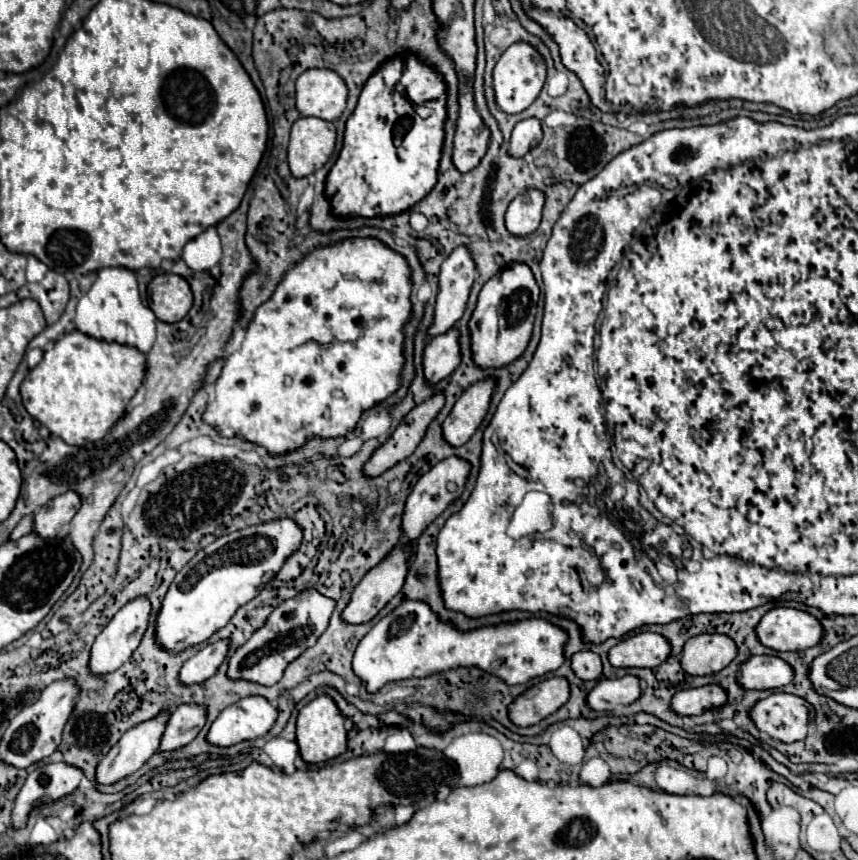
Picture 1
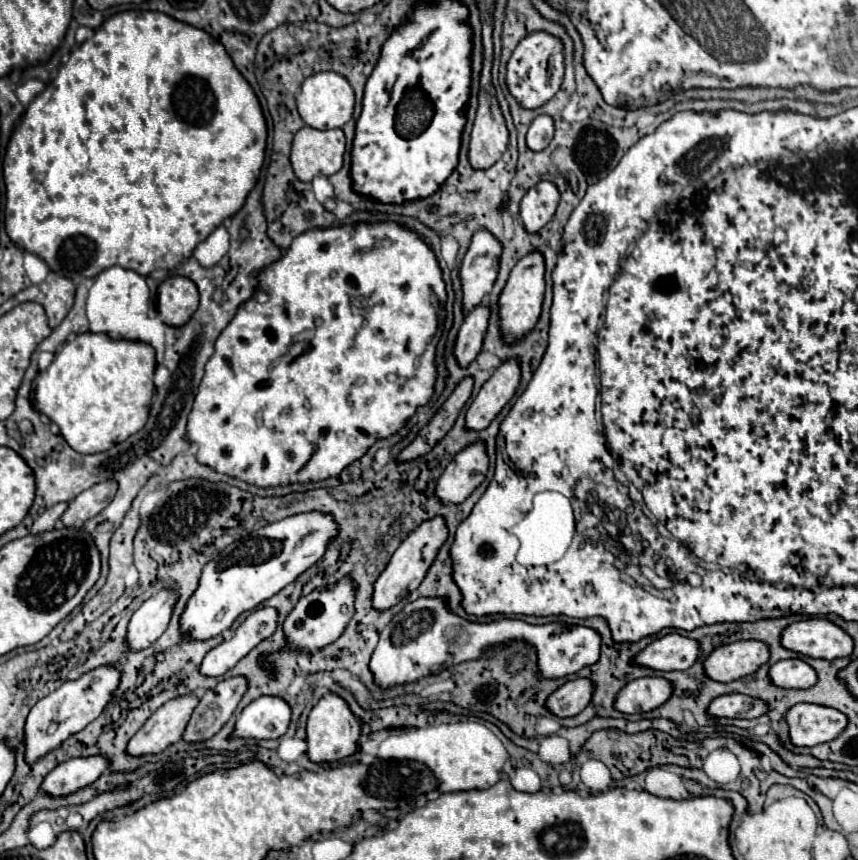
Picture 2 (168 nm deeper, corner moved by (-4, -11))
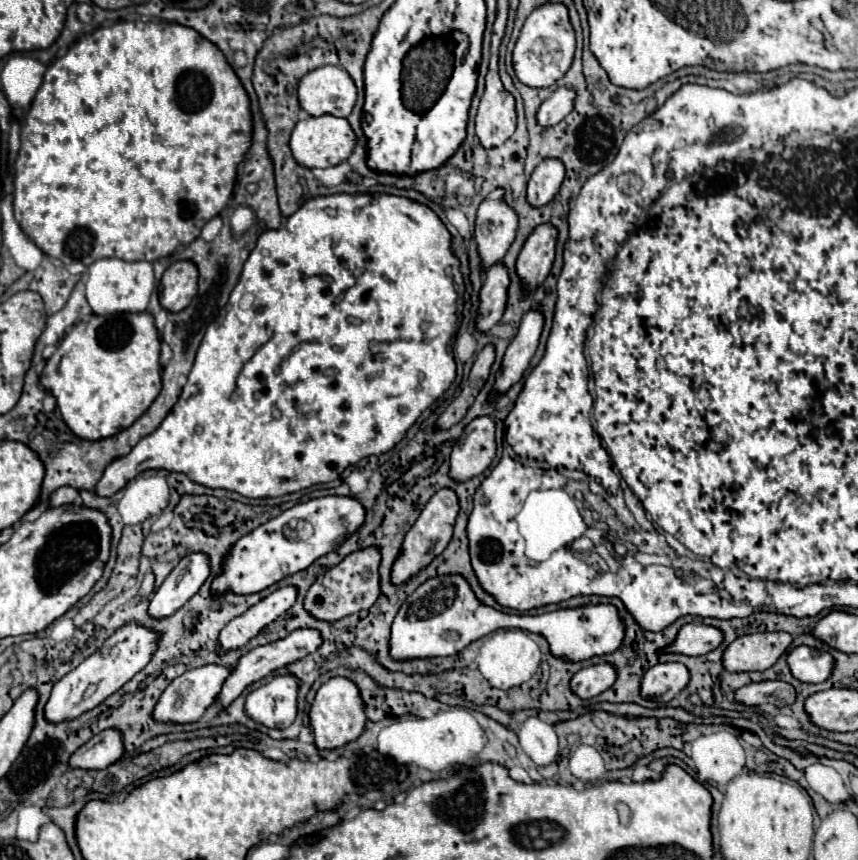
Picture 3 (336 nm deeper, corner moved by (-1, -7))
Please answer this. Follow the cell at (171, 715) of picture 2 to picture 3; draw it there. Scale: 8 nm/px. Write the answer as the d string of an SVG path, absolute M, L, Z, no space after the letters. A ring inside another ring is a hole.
M204 665L204 667L198 667L198 669L186 671L184 675L176 677L166 687L162 697L158 699L158 705L154 707L152 719L156 723L180 723L180 725L198 721L204 715L204 711L214 703L220 687L222 687L222 683L228 675L230 675L230 669L220 667L220 665Z

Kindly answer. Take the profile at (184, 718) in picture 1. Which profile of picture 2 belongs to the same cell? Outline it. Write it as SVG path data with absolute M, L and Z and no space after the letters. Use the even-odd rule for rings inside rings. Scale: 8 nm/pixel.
M237 675L229 677L225 681L219 681L215 689L207 691L197 709L193 711L193 717L185 729L185 741L203 741L211 739L233 715L235 707L239 705L241 697L247 691L247 677Z

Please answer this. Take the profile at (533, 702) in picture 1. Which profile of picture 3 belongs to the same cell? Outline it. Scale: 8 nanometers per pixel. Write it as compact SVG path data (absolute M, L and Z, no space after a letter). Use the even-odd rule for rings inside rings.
M598 663L580 669L572 679L570 679L570 689L576 697L580 699L592 699L606 691L612 683L616 681L616 671L608 663Z

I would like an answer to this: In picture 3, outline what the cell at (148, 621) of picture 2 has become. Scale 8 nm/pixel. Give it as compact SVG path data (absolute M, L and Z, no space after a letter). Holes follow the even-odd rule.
M202 553L186 555L164 579L164 583L154 591L148 605L148 615L152 619L170 617L170 613L178 611L200 589L208 575L210 563L206 555Z

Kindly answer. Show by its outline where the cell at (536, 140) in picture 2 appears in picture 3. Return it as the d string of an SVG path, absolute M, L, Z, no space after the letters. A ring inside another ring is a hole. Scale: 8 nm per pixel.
M558 87L558 89L552 93L552 97L546 99L546 101L540 105L540 109L538 109L538 113L536 113L538 125L542 125L542 127L548 129L548 127L560 123L560 121L572 111L574 97L576 97L574 89L570 89L570 87Z

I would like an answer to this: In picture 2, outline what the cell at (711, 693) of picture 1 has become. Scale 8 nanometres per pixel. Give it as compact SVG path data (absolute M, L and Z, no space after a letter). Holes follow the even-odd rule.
M737 693L721 695L709 707L709 713L715 717L739 717L739 719L755 719L755 717L765 715L767 711L769 707L763 699L737 695Z

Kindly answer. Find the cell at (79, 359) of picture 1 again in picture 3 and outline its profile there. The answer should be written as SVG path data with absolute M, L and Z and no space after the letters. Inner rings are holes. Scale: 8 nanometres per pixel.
M132 313L132 315L112 315L100 317L92 315L90 321L78 323L72 331L60 341L56 353L46 361L46 367L40 375L40 385L54 395L56 409L60 411L64 423L70 431L86 441L100 441L120 433L130 427L160 393L160 339L154 327L150 313Z

